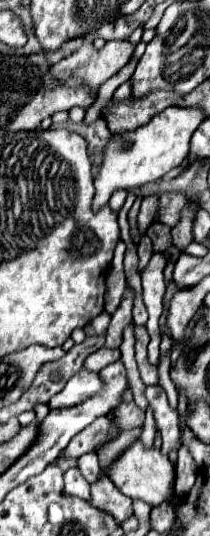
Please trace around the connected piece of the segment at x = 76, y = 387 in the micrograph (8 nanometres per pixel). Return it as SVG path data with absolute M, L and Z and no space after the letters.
M80 370L78 374L74 374L74 378L70 378L64 386L62 392L58 392L56 396L52 396L52 400L48 402L48 406L54 408L68 408L72 404L80 404L84 402L88 396L96 394L100 390L100 380L96 380L96 374L90 370Z

